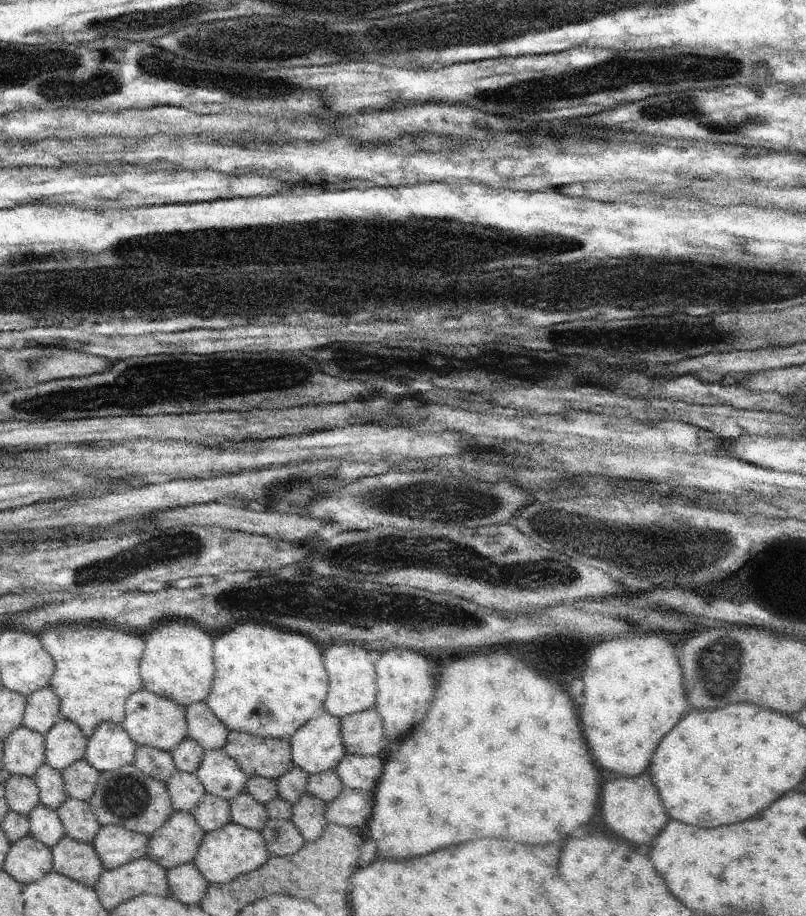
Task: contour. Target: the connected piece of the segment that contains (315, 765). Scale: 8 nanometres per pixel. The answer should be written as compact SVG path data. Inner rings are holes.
M323 711L288 738L293 764L309 775L337 768L344 758L341 719Z

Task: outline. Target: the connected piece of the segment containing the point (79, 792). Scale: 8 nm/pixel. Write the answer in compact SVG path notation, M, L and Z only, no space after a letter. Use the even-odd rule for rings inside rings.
M80 758L63 770L62 776L70 797L89 802L96 790L100 773L86 762L86 758Z

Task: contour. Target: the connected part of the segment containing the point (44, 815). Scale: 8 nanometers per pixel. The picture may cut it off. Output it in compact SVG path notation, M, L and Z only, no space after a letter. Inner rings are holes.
M38 803L29 814L29 834L52 848L65 835L65 828L56 810Z

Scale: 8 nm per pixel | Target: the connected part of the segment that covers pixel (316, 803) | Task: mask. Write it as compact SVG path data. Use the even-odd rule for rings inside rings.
M307 792L293 805L291 820L307 842L314 842L322 834L325 825L327 803Z

